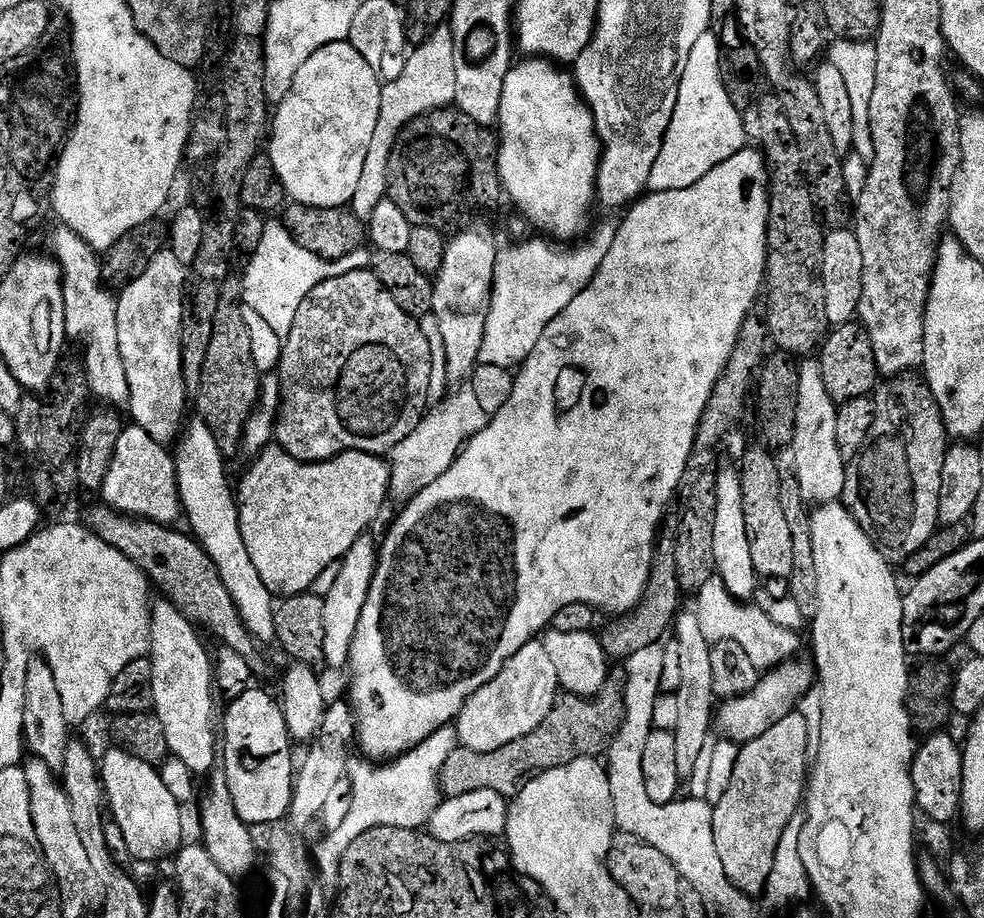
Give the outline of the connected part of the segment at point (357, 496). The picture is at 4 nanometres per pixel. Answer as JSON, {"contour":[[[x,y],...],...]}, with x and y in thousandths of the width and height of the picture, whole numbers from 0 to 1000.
{"contour":[[[273,486],[259,498],[260,501],[252,510],[252,515],[242,527],[242,552],[244,556],[244,576],[246,577],[246,590],[250,590],[250,600],[254,603],[254,612],[258,614],[262,630],[268,635],[270,643],[277,650],[296,651],[308,649],[314,644],[313,641],[333,618],[336,620],[342,612],[349,610],[350,605],[364,590],[366,584],[375,578],[374,574],[386,562],[386,557],[390,553],[390,544],[395,544],[396,533],[394,521],[396,517],[396,505],[393,500],[386,497],[378,497],[374,492],[350,492],[346,497],[340,497],[338,501],[329,501],[326,505],[309,505],[306,501],[300,501],[297,497],[288,492],[284,486]]]}

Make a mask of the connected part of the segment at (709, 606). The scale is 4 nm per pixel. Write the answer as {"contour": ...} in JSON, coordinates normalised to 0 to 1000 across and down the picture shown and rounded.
{"contour":[[[725,626],[716,638],[707,647],[705,668],[708,671],[711,688],[720,700],[732,700],[742,697],[753,706],[764,725],[770,732],[784,731],[800,722],[813,704],[813,693],[799,683],[793,683],[786,678],[771,659],[758,660],[737,643],[737,636],[732,627]]]}

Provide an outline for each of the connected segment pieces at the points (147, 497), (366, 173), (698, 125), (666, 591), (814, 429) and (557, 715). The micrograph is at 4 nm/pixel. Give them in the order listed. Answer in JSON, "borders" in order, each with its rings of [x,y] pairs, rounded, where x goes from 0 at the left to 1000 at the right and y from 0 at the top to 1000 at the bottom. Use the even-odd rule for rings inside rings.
{"borders":[[[[137,462],[127,465],[117,486],[116,499],[113,501],[112,512],[106,522],[102,535],[105,548],[122,561],[137,564],[142,569],[149,569],[155,573],[175,573],[179,565],[184,565],[183,536],[179,533],[179,502],[176,493],[168,485],[157,481],[152,473],[148,473],[143,465]]],[[[448,28],[438,32],[434,38],[435,44],[418,53],[409,72],[409,81],[393,88],[386,97],[388,115],[384,120],[384,137],[380,137],[380,150],[376,150],[376,163],[372,163],[372,178],[368,180],[368,195],[364,197],[364,207],[360,207],[356,223],[356,230],[368,242],[374,242],[384,222],[393,215],[394,178],[408,142],[426,126],[440,122],[442,118],[456,117],[461,110],[464,84],[459,32]]],[[[724,33],[713,37],[705,54],[701,54],[689,98],[689,115],[685,115],[685,129],[677,142],[669,176],[665,176],[665,185],[661,185],[659,209],[690,207],[714,192],[720,183],[740,170],[753,156],[752,132],[740,114],[732,89],[728,88],[728,62],[733,58],[732,44]]],[[[672,583],[670,585],[663,608],[661,630],[657,634],[657,641],[648,660],[637,671],[623,674],[622,681],[614,690],[609,690],[608,696],[610,703],[614,706],[614,714],[623,720],[637,720],[639,715],[648,712],[648,708],[657,708],[657,704],[662,702],[671,702],[678,688],[680,692],[681,685],[688,673],[689,661],[687,662],[687,660],[693,653],[693,646],[687,624],[687,594],[684,585],[679,584]]],[[[817,390],[811,397],[809,422],[809,459],[803,485],[807,522],[813,532],[813,541],[821,551],[836,551],[853,546],[858,538],[860,502],[852,495],[850,477],[850,446],[835,416],[832,391]]],[[[626,725],[619,731],[616,744],[604,761],[580,756],[566,761],[547,795],[501,819],[480,819],[477,815],[464,814],[447,840],[447,862],[452,868],[478,865],[482,861],[502,861],[510,868],[523,868],[534,851],[546,842],[575,834],[587,824],[602,824],[602,815],[617,816],[634,778],[634,730]]]]}

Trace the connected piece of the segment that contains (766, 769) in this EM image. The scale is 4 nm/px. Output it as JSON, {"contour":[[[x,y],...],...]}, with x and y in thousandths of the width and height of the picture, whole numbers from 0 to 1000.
{"contour":[[[807,775],[795,785],[788,788],[772,804],[763,806],[752,815],[746,834],[744,850],[732,874],[725,877],[724,894],[726,895],[726,919],[729,932],[738,949],[738,954],[755,973],[768,978],[786,955],[786,943],[792,931],[793,918],[798,914],[798,904],[812,883],[819,861],[821,829],[823,826],[823,797],[821,786],[815,776]]]}

